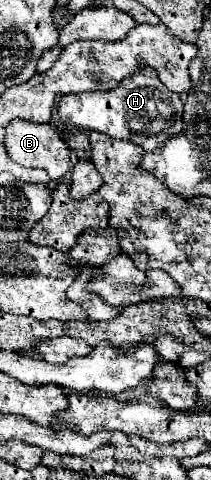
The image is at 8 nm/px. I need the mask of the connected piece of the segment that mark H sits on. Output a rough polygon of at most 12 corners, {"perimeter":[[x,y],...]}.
{"perimeter":[[149,65],[109,91],[61,95],[59,119],[155,151],[183,101]]}

